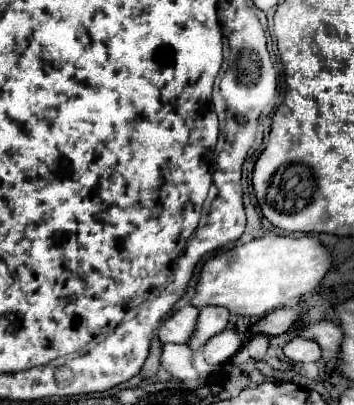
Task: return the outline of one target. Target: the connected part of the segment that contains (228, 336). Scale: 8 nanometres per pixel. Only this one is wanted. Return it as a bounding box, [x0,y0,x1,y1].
[204,330,240,364]

